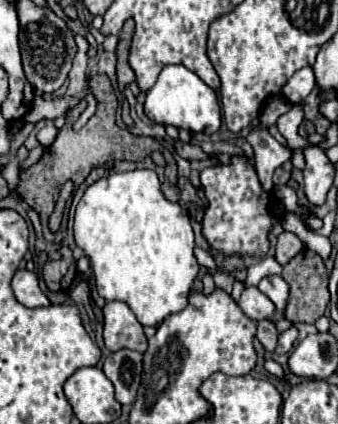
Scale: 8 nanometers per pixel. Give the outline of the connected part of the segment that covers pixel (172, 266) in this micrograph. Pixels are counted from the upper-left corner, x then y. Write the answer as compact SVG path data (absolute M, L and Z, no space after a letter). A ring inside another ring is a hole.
M136 169L136 171L130 171L130 173L114 173L114 175L102 177L86 189L86 193L82 195L82 199L76 207L76 217L74 217L74 239L76 239L78 247L82 247L84 253L88 255L88 259L90 259L90 265L94 269L94 281L96 281L98 295L104 297L106 301L124 301L124 303L128 303L128 307L132 309L132 313L136 315L136 319L142 325L158 325L168 315L172 315L176 311L182 311L188 305L188 295L192 291L192 283L194 283L194 279L198 277L198 271L200 271L200 265L194 257L194 233L192 233L188 211L184 207L180 207L180 203L168 201L160 187L162 187L162 183L160 183L156 171L152 171L152 169Z

